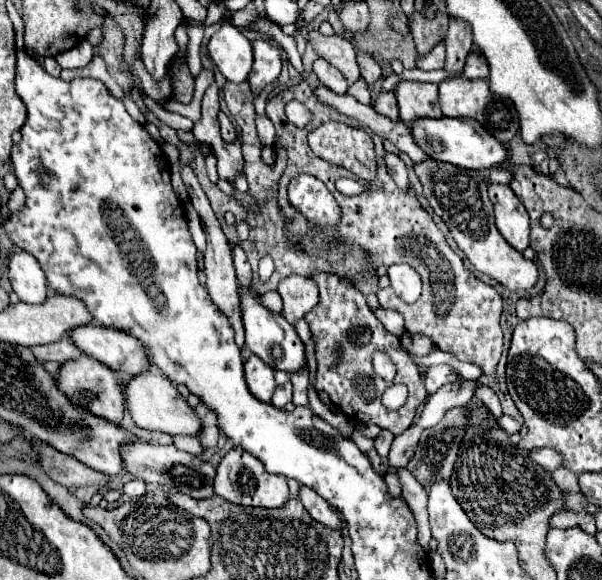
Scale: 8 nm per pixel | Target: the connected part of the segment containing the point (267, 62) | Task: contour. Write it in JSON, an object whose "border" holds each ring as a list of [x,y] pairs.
{"border":[[[256,39],[252,41],[254,45],[254,67],[248,77],[254,95],[258,95],[268,83],[276,81],[282,69],[282,55],[278,47],[268,43],[266,39]]]}

